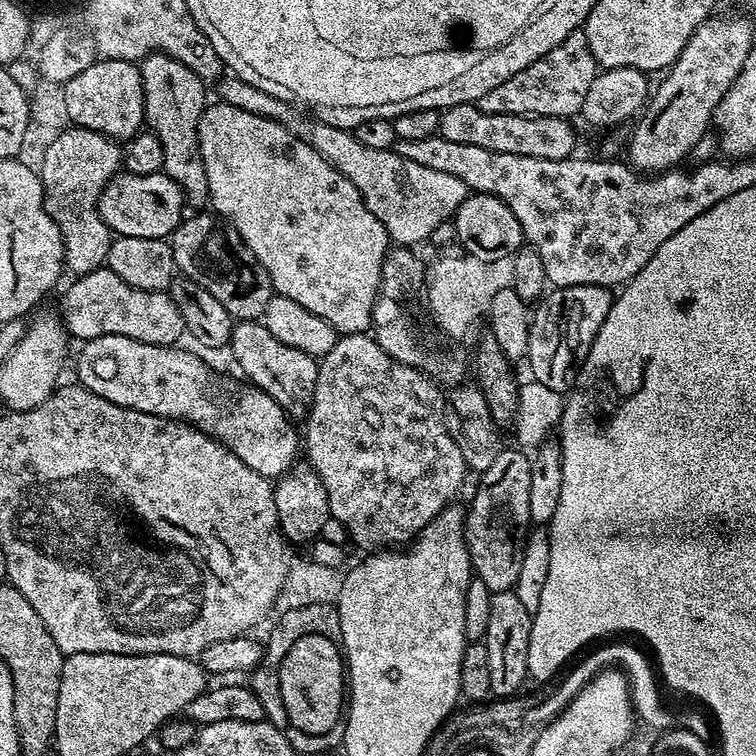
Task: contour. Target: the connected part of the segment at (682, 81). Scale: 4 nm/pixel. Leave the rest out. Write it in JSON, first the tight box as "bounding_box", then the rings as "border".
{"bounding_box":[626,18,754,174],"border":[[[709,18],[698,25],[679,58],[667,69],[665,80],[657,88],[655,85],[642,115],[636,120],[641,119],[632,132],[632,141],[626,144],[626,160],[637,172],[659,174],[683,165],[680,163],[710,128],[718,102],[722,102],[742,70],[754,43],[751,22],[716,19]]]}

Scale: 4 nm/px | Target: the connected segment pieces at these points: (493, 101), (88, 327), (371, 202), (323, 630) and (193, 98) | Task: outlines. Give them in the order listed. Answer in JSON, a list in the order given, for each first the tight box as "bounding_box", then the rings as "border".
[{"bounding_box":[476,30,598,118],"border":[[[582,30],[571,32],[550,54],[538,58],[526,70],[518,70],[514,78],[493,86],[482,98],[476,100],[476,107],[486,114],[518,114],[519,116],[563,116],[572,118],[580,112],[586,90],[598,73],[594,54],[590,54],[590,42]]]},{"bounding_box":[60,266,185,345],"border":[[[107,266],[94,270],[90,274],[81,276],[71,281],[68,293],[64,296],[60,308],[64,311],[62,323],[67,329],[69,337],[80,339],[80,342],[87,342],[99,336],[125,336],[141,340],[147,344],[175,345],[179,336],[185,335],[184,320],[180,316],[178,306],[172,301],[171,295],[167,291],[163,292],[143,292],[118,278]]]},{"bounding_box":[214,74,470,246],"border":[[[231,74],[221,75],[215,81],[214,88],[221,101],[230,106],[238,106],[238,110],[250,110],[250,114],[266,116],[277,120],[290,129],[298,139],[306,142],[322,158],[333,164],[343,176],[350,178],[366,206],[382,222],[388,231],[389,241],[400,246],[417,246],[427,241],[440,224],[451,221],[455,217],[458,206],[470,194],[470,189],[454,174],[442,174],[442,170],[429,170],[426,166],[418,166],[418,162],[410,162],[410,158],[402,158],[392,148],[374,150],[370,146],[362,146],[358,138],[347,128],[335,128],[332,124],[313,118],[303,111],[295,112],[289,101],[273,94],[264,88],[250,86],[244,80]]]},{"bounding_box":[249,603,341,731],"border":[[[314,603],[310,606],[287,608],[281,611],[274,626],[271,628],[268,638],[264,640],[263,658],[259,666],[253,669],[249,675],[249,687],[262,702],[265,720],[275,726],[280,731],[285,731],[289,727],[289,715],[286,714],[286,708],[283,705],[282,694],[280,690],[280,668],[282,658],[286,656],[287,650],[300,637],[308,633],[318,633],[322,637],[328,637],[331,640],[339,641],[341,634],[341,620],[339,607],[335,603]]]},{"bounding_box":[139,52,208,207],"border":[[[153,52],[144,57],[139,70],[143,80],[145,123],[162,142],[162,171],[182,188],[189,207],[205,205],[208,200],[208,179],[197,136],[198,122],[208,105],[205,81],[184,63],[164,52]]]}]

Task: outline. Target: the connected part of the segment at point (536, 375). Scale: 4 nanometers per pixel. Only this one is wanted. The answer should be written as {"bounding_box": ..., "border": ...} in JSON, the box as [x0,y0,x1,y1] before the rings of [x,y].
{"bounding_box":[526,284,613,394],"border":[[[593,284],[569,288],[553,287],[535,305],[532,312],[526,357],[526,364],[532,367],[531,379],[561,394],[567,393],[576,382],[586,354],[590,354],[590,346],[610,310],[613,299],[613,293],[609,289]]]}

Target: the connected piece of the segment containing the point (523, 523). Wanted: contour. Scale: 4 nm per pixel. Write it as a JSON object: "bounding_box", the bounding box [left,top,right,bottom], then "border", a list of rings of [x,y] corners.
{"bounding_box":[464,447,532,592],"border":[[[505,447],[494,458],[494,463],[485,472],[480,473],[478,494],[467,505],[464,518],[464,541],[468,543],[468,553],[475,579],[486,582],[493,592],[510,592],[518,582],[518,573],[522,571],[522,554],[526,550],[528,533],[532,519],[530,518],[530,474],[532,460],[524,457],[523,451]]]}

